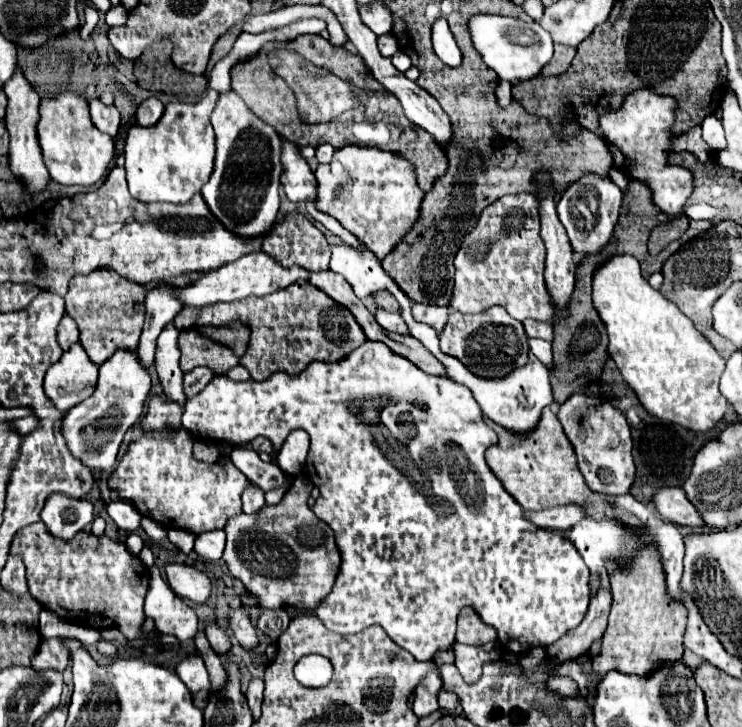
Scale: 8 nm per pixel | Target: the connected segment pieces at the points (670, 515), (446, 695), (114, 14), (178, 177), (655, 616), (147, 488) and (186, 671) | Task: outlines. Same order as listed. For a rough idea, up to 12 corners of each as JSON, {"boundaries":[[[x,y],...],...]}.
{"boundaries":[[[660,488],[652,504],[668,522],[704,526],[682,488]],[[448,690],[438,693],[441,709],[454,711],[458,696]],[[122,5],[113,6],[106,13],[110,27],[126,23],[128,11]],[[218,92],[130,126],[130,194],[186,204],[214,164]],[[656,552],[612,568],[602,672],[648,674],[682,658],[686,608]],[[142,436],[108,478],[192,534],[242,512],[250,480],[194,460],[194,437]],[[188,656],[176,674],[192,694],[210,688],[208,672],[200,656]]]}

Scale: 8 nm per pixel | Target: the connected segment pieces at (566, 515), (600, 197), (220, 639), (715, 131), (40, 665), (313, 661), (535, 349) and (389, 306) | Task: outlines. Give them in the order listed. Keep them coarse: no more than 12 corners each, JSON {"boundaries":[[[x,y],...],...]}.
{"boundaries":[[[580,504],[526,514],[532,524],[570,530],[584,516]],[[582,174],[560,194],[574,252],[594,254],[618,222],[622,190]],[[216,624],[206,626],[214,652],[226,654],[230,638]],[[712,114],[702,122],[702,138],[712,150],[726,146],[722,122]],[[58,638],[40,644],[32,668],[60,670],[70,656]],[[321,655],[303,656],[294,667],[306,687],[331,681],[332,664]],[[530,338],[530,352],[552,366],[550,342]],[[388,290],[372,294],[376,308],[400,312],[398,302]]]}

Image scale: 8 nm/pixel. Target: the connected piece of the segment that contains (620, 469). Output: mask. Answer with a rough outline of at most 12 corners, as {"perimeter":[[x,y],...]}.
{"perimeter":[[574,394],[558,420],[590,490],[628,492],[636,468],[626,416]]}

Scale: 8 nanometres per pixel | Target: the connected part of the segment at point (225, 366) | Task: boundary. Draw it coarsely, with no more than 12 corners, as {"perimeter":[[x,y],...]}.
{"perimeter":[[196,330],[180,332],[180,370],[210,368],[216,376],[238,364],[230,348]]}

